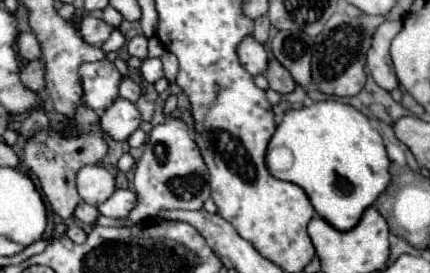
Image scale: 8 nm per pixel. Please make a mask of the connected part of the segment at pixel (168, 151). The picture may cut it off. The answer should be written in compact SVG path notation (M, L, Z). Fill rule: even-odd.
M171 118L153 128L147 144L143 146L143 158L135 166L135 194L137 204L125 218L99 216L103 226L133 226L149 216L157 216L161 210L201 210L209 198L209 182L203 156L193 142L187 126L179 118Z

